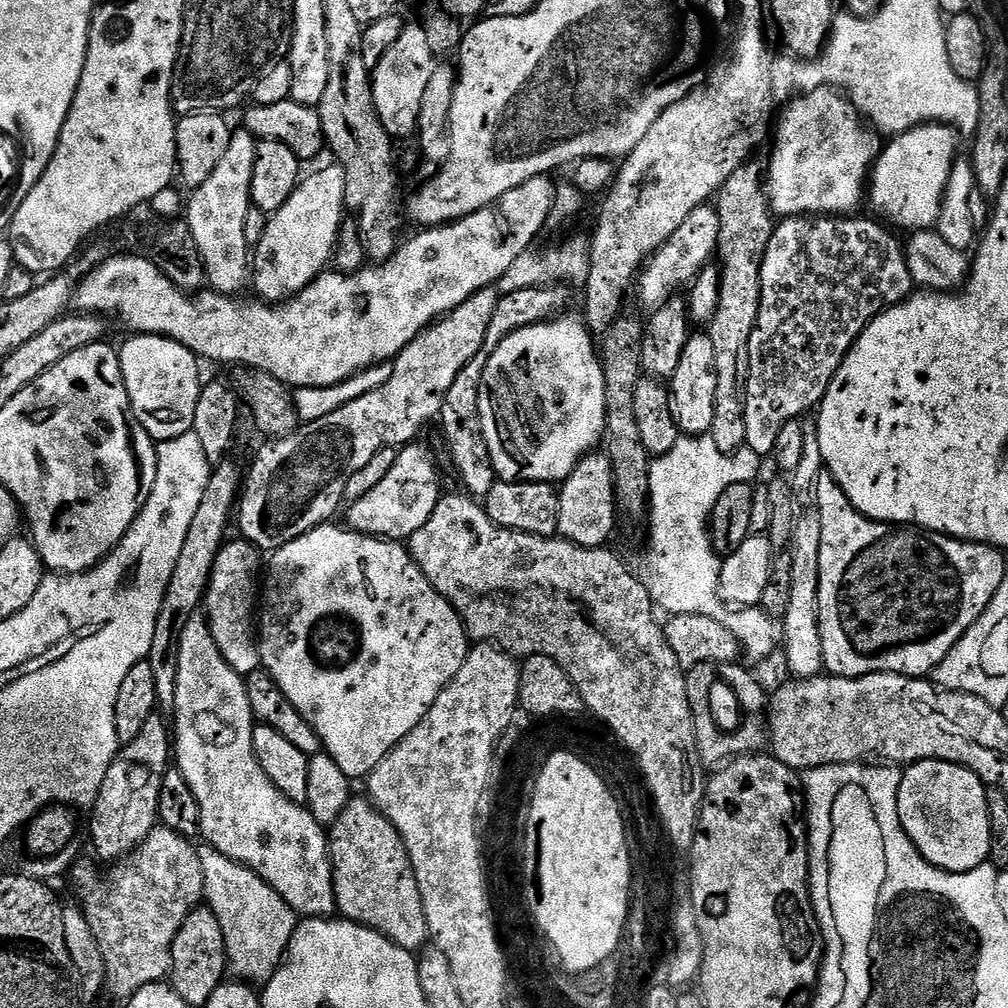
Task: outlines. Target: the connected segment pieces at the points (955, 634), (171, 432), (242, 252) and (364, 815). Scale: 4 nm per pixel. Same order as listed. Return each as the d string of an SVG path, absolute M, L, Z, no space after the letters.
M823 470L818 476L817 506L822 525L819 547L819 628L825 669L833 676L865 676L889 672L924 678L935 673L937 666L946 658L946 654L950 654L950 650L963 638L966 630L972 628L974 621L988 608L994 594L1002 586L1002 578L1006 575L1005 553L990 544L974 544L971 540L953 540L952 537L944 536L941 532L929 532L915 526L884 524L871 520L857 511L849 502L845 492L827 470Z
M132 334L124 345L119 345L120 369L124 385L130 398L132 415L137 424L141 424L153 441L173 440L192 431L192 423L198 410L198 398L202 387L200 380L201 361L186 346L174 342L165 336L141 336Z
M235 129L221 161L210 178L191 193L188 204L186 222L191 226L195 245L204 263L207 283L215 291L225 294L240 294L244 283L250 280L250 244L248 248L246 226L252 211L251 192L257 143L247 129Z
M350 799L341 816L330 825L328 850L332 857L332 889L336 895L336 906L341 917L372 928L390 942L402 946L411 953L423 949L429 943L422 894L418 890L418 882L406 846L395 826L376 809L371 800Z

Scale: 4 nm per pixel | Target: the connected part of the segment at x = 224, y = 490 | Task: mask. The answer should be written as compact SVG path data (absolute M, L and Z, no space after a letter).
M226 458L222 463L215 465L212 476L208 479L206 493L203 494L198 513L190 524L183 543L182 553L175 563L174 574L170 578L170 586L163 596L162 610L159 612L158 625L155 627L154 642L151 643L151 654L148 663L154 673L154 686L157 707L166 714L176 709L177 692L177 650L181 642L183 630L190 618L197 615L199 604L203 603L207 595L209 578L212 576L213 564L218 552L223 548L226 540L224 536L230 516L234 514L239 496L244 484L244 476L232 459Z

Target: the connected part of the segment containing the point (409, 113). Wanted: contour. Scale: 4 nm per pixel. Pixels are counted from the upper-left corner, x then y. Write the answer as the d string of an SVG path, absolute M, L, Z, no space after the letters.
M407 25L398 40L382 55L376 68L371 69L373 104L380 125L389 137L412 136L417 131L422 94L426 94L426 85L430 83L430 74L436 69L438 57L430 50L426 34L421 25Z

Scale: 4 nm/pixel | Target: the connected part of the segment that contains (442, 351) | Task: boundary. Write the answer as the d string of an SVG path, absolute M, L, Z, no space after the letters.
M495 287L476 292L469 300L462 302L462 306L419 332L414 342L410 342L398 353L394 361L396 369L385 384L380 384L377 388L369 387L358 398L326 414L326 418L301 423L290 435L264 442L252 464L252 477L247 477L238 502L239 535L249 540L255 548L271 554L319 524L329 523L335 517L332 515L339 510L340 503L341 508L345 503L346 484L354 474L362 470L383 448L399 449L413 443L417 439L416 435L432 419L435 421L441 415L447 392L454 385L459 372L478 354L486 338L486 330L490 330L490 318L494 318L497 299Z

